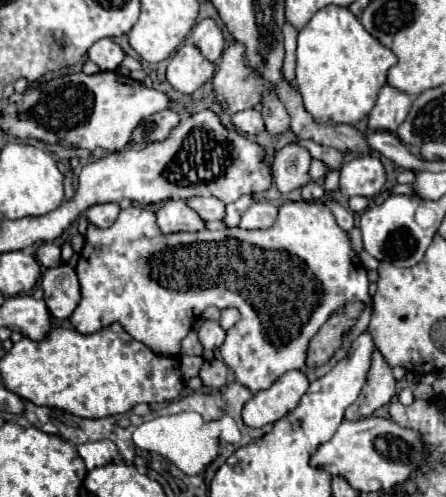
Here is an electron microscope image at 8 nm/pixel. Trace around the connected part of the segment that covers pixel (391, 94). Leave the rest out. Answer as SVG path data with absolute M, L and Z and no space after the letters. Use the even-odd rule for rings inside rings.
M385 84L377 96L377 104L369 114L369 128L395 132L399 124L407 118L411 106L413 106L411 96Z

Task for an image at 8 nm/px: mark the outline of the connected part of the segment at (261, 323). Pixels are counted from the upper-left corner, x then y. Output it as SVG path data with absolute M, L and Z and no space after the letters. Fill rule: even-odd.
M303 200L283 204L279 208L275 226L267 230L227 228L215 232L199 230L175 234L163 234L159 230L153 210L131 204L129 208L121 210L119 218L109 228L87 224L83 254L75 270L81 284L81 300L69 318L71 326L81 334L93 334L103 326L119 322L135 340L151 346L151 350L157 354L177 356L181 350L181 340L207 306L237 308L241 312L241 326L233 326L226 331L225 342L219 350L223 362L227 362L227 366L235 372L237 382L247 386L251 392L267 390L277 378L293 368L303 370L311 382L321 378L347 354L349 344L367 330L371 318L367 270L353 252L347 232L339 228L329 206ZM351 302L367 304L359 316L359 322L355 322L351 334L343 336L343 344L327 364L309 368L307 350L311 338L331 318L331 314L339 312Z

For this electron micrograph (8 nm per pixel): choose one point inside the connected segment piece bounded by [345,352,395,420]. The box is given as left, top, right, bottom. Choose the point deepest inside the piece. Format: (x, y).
(380, 387)

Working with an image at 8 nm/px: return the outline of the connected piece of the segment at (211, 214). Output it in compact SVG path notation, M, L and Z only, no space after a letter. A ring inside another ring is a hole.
M189 198L187 204L203 218L203 220L223 220L225 218L225 204L219 198Z

